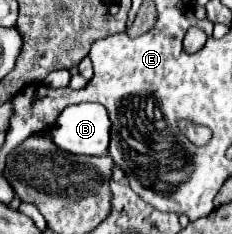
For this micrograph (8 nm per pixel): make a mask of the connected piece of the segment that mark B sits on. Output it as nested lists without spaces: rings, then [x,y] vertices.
[[[95,103],[69,105],[51,127],[59,149],[75,155],[107,155],[111,121],[107,109]]]

